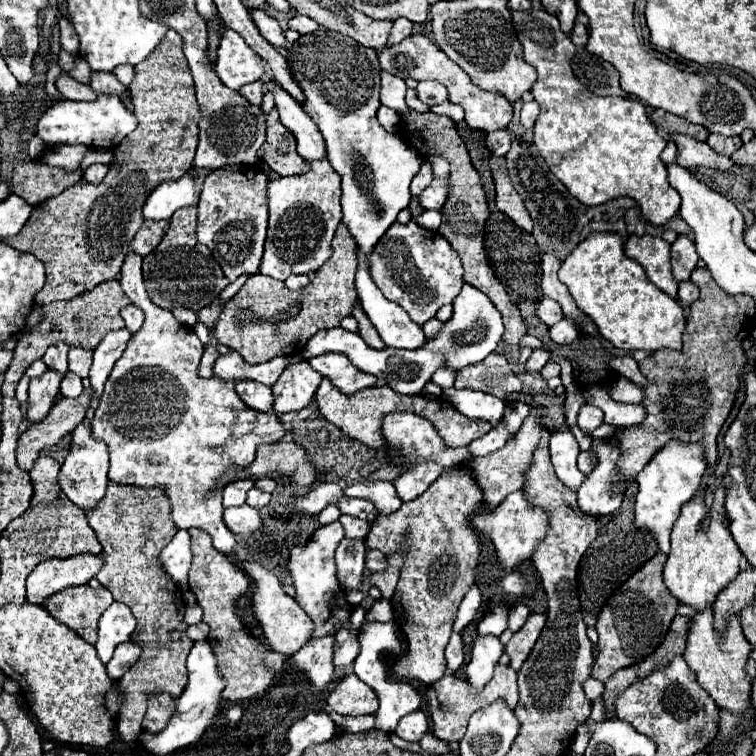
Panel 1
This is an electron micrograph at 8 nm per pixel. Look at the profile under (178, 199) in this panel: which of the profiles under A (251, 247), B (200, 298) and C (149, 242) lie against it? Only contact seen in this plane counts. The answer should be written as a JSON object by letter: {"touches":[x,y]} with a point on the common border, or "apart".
{"A":{"touches":[202,187]},"B":{"touches":[180,208]},"C":{"touches":[156,220]}}

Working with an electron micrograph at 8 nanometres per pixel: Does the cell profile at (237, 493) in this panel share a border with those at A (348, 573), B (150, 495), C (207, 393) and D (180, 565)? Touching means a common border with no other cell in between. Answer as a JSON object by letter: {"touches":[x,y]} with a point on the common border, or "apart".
{"A":"apart","B":"apart","C":{"touches":[222,500]},"D":"apart"}

